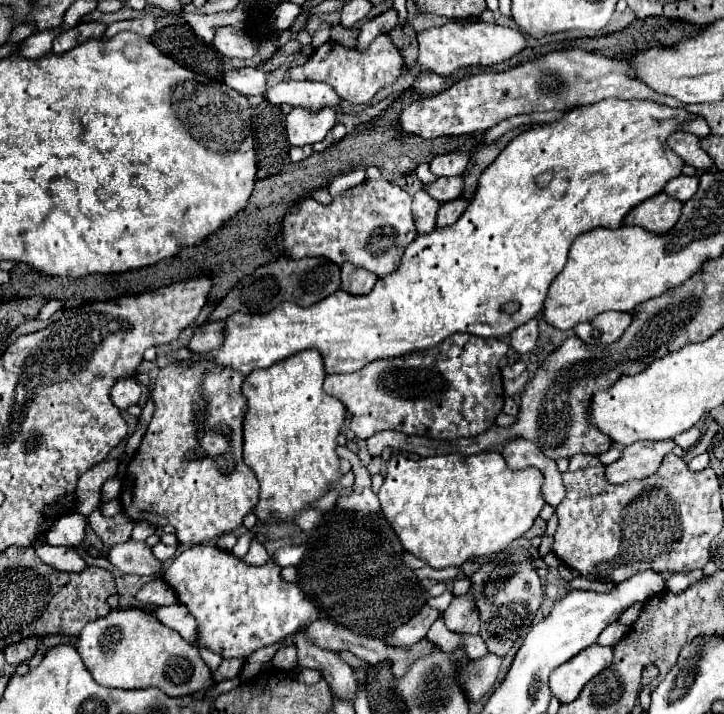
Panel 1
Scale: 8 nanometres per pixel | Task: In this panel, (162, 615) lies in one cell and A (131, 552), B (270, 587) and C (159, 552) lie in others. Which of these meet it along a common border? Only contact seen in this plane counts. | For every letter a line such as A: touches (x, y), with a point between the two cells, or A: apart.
A: apart
B: touches (191, 616)
C: apart

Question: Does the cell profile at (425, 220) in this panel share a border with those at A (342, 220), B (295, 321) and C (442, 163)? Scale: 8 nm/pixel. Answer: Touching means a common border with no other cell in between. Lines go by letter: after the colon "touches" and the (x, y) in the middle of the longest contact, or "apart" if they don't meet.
A: touches (413, 217)
B: touches (427, 232)
C: apart

